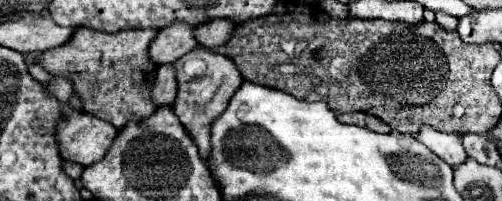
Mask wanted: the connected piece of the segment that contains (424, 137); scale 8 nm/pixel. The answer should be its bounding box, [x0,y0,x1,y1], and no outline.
[417,127,467,167]

